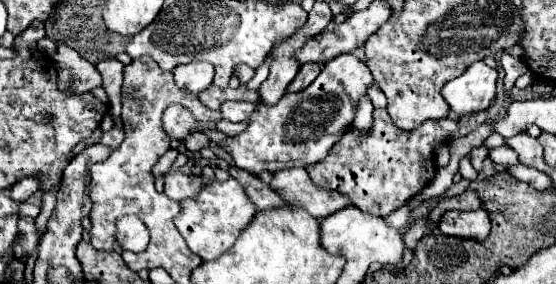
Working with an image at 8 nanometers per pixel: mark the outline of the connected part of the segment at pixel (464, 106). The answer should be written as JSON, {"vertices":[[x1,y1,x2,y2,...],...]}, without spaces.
{"vertices":[[474,62,462,76,442,88,442,96,458,116,488,110,496,96,496,78,498,72,494,68,484,62]]}

